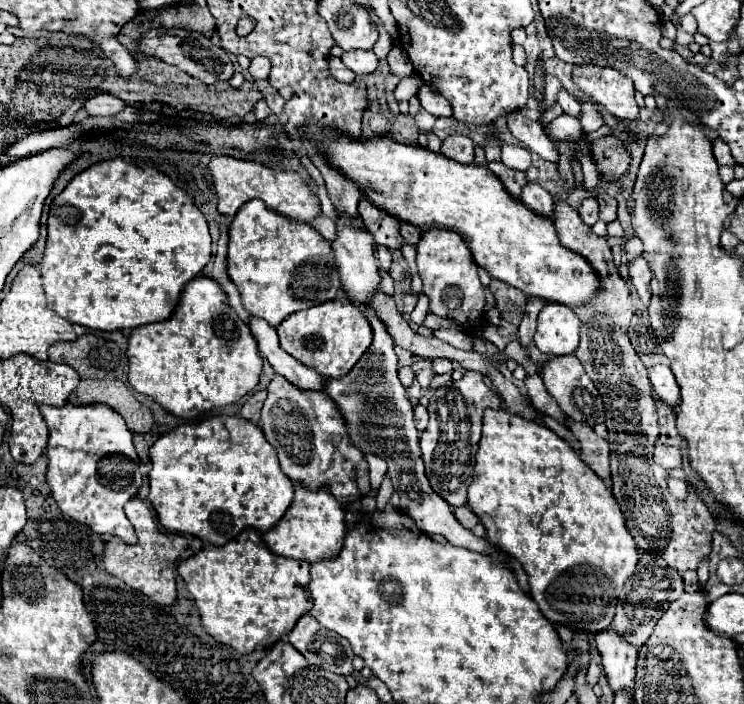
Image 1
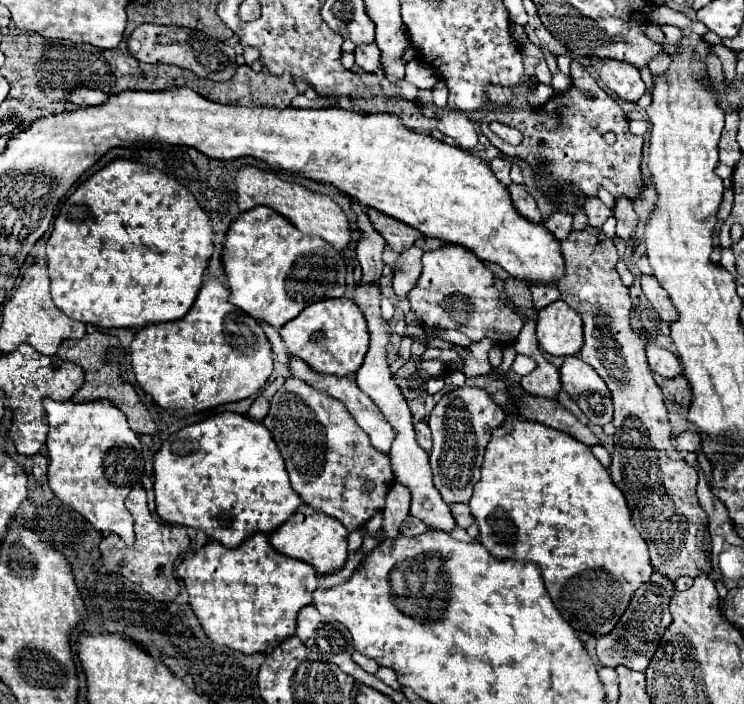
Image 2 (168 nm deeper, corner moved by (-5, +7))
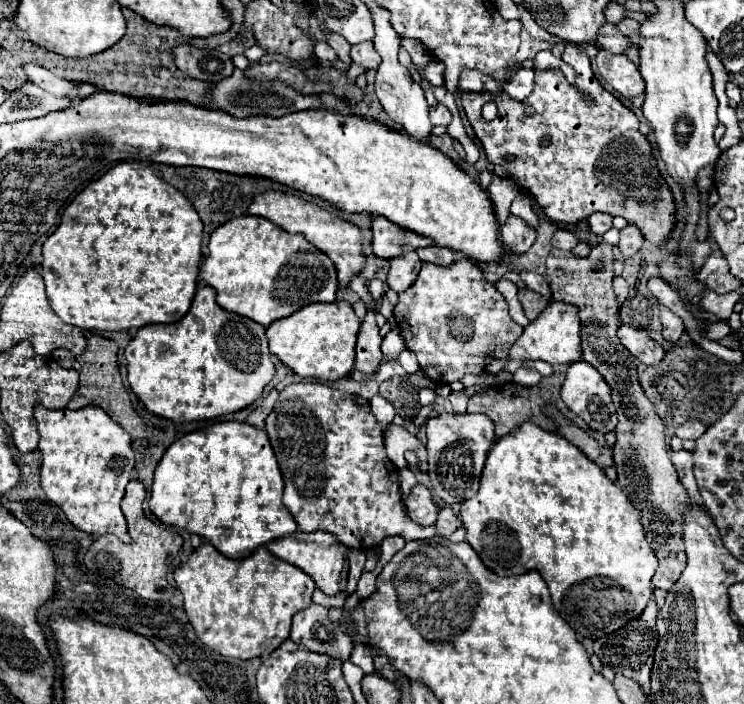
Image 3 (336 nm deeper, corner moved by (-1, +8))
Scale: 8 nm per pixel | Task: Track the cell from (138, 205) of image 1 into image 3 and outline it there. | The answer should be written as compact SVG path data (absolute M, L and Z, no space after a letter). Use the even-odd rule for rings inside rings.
M119 162L105 176L91 182L79 196L75 196L75 200L65 208L57 230L43 244L41 276L47 286L49 304L65 324L77 326L81 330L129 330L129 328L141 328L147 324L177 322L187 314L195 288L197 288L197 274L199 274L199 264L201 264L201 238L203 238L203 224L199 216L195 216L195 208L191 208L189 200L183 194L179 194L177 188L157 178L151 168L141 166L139 162Z

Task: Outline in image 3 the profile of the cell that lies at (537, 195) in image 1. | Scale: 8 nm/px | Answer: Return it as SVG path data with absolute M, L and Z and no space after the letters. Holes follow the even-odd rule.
M557 230L551 244L561 250L573 250L579 244L579 238L575 234L571 234L569 230Z

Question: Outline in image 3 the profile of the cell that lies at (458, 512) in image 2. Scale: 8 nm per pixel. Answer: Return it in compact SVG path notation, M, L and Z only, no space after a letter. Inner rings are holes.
M441 508L439 510L439 516L437 516L437 522L435 522L435 528L437 528L437 534L439 536L451 536L457 528L461 526L461 520L453 514L451 508Z

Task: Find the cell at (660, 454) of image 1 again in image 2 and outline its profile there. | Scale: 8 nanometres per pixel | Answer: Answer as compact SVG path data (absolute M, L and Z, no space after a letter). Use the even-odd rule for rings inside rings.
M685 431L685 433L677 435L675 441L677 441L677 449L679 449L679 451L697 451L701 437L699 437L699 433Z

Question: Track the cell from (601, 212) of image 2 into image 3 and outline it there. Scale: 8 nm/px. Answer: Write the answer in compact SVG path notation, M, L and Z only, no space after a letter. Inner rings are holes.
M597 212L595 216L589 218L589 230L597 236L603 236L611 226L613 226L613 222L611 222L611 216L607 216L607 214Z

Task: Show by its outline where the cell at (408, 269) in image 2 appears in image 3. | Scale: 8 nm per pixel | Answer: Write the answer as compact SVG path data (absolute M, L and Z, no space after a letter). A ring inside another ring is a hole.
M407 252L407 256L399 256L391 260L391 268L387 274L387 286L395 292L403 292L417 280L419 270L421 270L421 260L417 252Z

